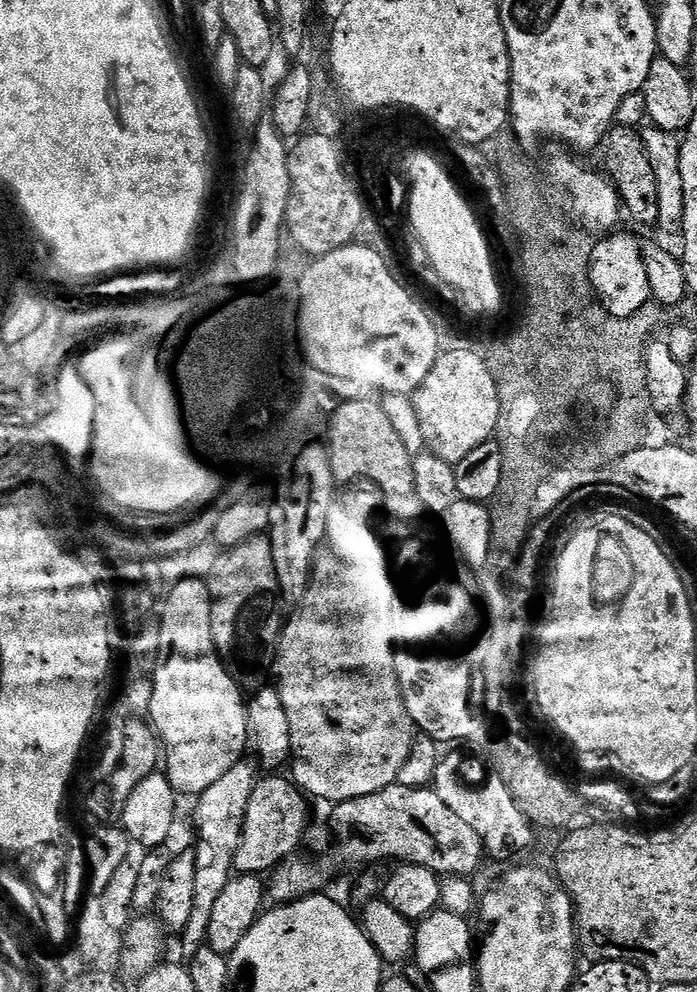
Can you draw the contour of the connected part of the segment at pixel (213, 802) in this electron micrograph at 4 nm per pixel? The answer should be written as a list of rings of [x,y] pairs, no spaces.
[[[241,762],[218,778],[210,789],[204,791],[197,799],[194,812],[194,824],[198,840],[194,843],[196,851],[196,882],[194,882],[194,907],[185,931],[204,934],[209,928],[214,905],[221,892],[229,883],[234,869],[245,812],[249,806],[250,796],[258,779],[258,772],[253,764]]]

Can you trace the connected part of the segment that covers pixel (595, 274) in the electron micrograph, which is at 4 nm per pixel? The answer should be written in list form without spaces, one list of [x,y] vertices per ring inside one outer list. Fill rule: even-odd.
[[[613,231],[600,239],[590,258],[588,281],[591,291],[600,295],[599,303],[614,318],[630,318],[648,300],[653,299],[647,277],[641,241],[628,232]]]

